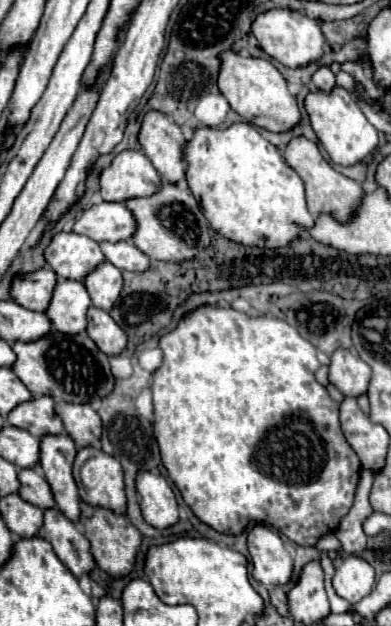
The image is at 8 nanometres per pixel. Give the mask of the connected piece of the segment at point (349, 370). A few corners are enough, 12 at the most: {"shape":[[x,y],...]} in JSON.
{"shape":[[347,348],[331,354],[329,382],[345,396],[367,392],[371,368]]}

